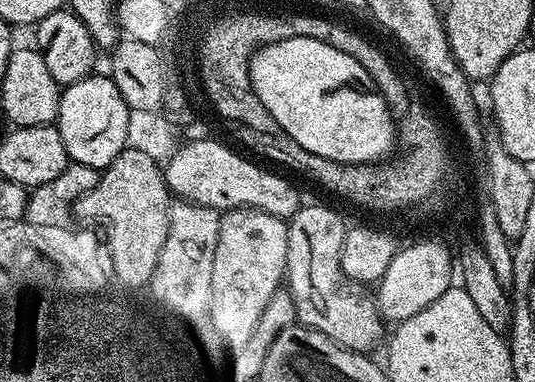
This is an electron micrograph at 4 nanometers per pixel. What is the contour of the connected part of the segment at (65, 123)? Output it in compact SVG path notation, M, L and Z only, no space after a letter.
M90 76L84 78L62 89L61 103L59 104L59 112L57 113L55 125L59 136L63 136L63 144L67 148L70 159L79 164L91 164L91 168L95 168L100 172L111 164L111 160L115 160L115 156L119 156L121 150L126 149L126 142L128 140L128 118L131 109L124 102L123 96L120 95L119 88L116 87L111 77L97 77L98 76Z

